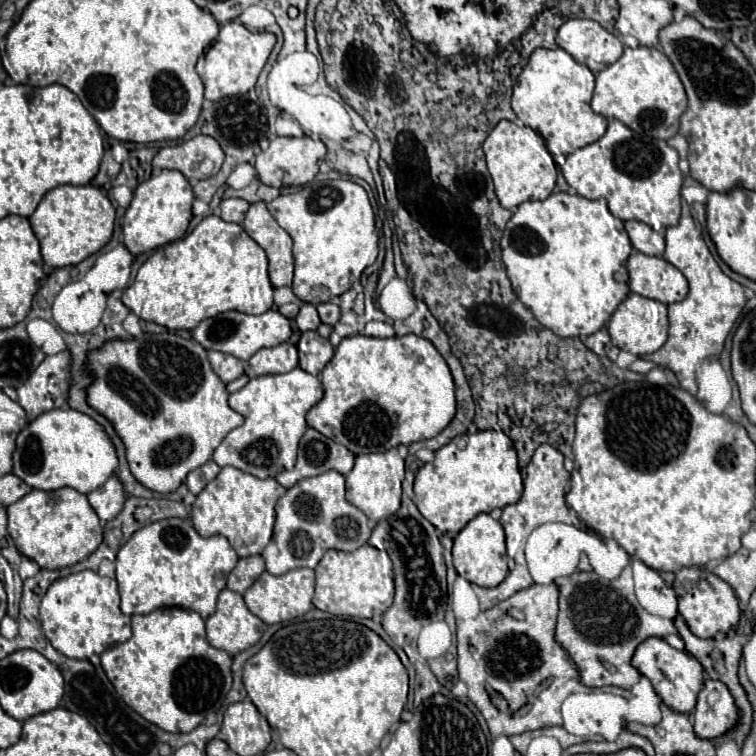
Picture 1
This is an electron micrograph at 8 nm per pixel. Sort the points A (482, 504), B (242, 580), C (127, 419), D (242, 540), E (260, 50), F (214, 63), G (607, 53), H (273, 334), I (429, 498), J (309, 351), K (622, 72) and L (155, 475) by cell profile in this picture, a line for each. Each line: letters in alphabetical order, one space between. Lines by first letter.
A I
B
C L
D
E F
G
H
J
K

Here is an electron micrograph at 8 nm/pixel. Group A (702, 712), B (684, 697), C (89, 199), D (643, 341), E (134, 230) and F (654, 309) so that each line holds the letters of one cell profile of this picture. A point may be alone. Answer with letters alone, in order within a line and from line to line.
A
B
C
D F
E

